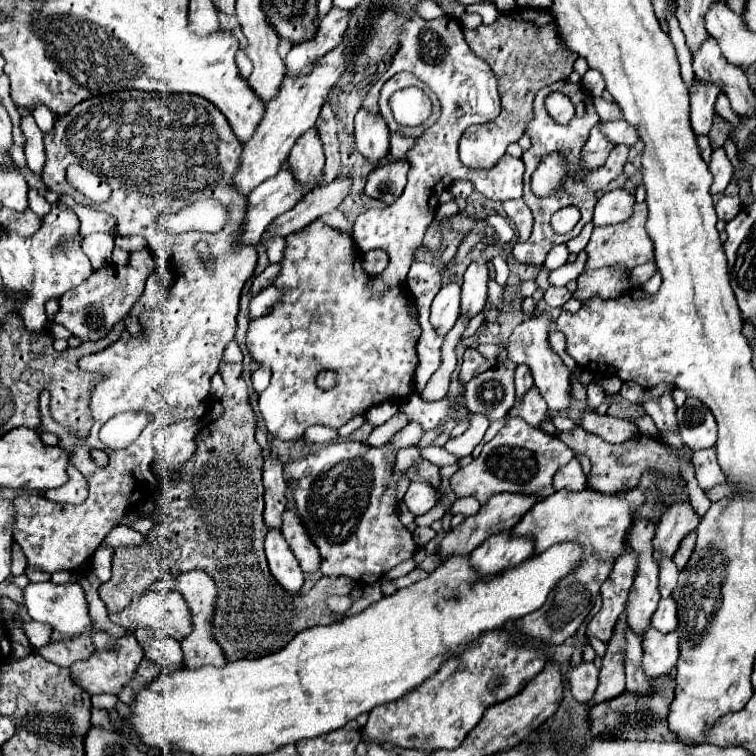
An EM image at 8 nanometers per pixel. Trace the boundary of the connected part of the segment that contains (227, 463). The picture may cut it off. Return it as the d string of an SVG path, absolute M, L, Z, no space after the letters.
M240 363L220 367L226 383L226 395L220 401L224 413L198 431L196 451L162 489L168 541L170 545L178 545L172 551L176 567L166 571L166 579L178 571L202 569L216 581L218 603L212 623L228 661L270 655L280 651L300 631L334 623L326 599L330 595L346 595L354 587L354 581L348 577L322 577L306 595L292 595L270 577L264 555L268 529L262 519L264 459L254 439L256 415L248 403L248 387L240 373Z

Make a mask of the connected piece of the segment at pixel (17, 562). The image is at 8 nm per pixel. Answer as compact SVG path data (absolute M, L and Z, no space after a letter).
M14 542L14 545L12 545L12 575L18 576L24 574L26 566L26 558L24 557L24 554L22 553L20 546L16 542Z

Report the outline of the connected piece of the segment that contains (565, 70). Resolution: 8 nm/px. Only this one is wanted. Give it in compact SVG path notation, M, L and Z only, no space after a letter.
M522 9L502 13L494 23L480 25L478 29L464 29L466 43L476 57L482 57L498 77L498 93L502 99L500 115L486 125L472 125L460 139L460 161L466 167L492 167L506 147L522 137L530 117L534 117L532 103L538 89L566 79L572 73L576 55L560 45L558 29L548 9Z

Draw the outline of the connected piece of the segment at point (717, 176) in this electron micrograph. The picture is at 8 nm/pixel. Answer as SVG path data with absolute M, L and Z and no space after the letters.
M720 147L720 149L716 149L716 151L712 153L712 161L710 161L708 167L710 167L712 175L714 175L714 183L712 183L712 187L710 187L710 193L712 193L712 195L714 195L714 193L722 193L722 191L728 187L728 183L732 181L732 175L734 175L732 163L730 163L730 159L726 157L724 147Z

